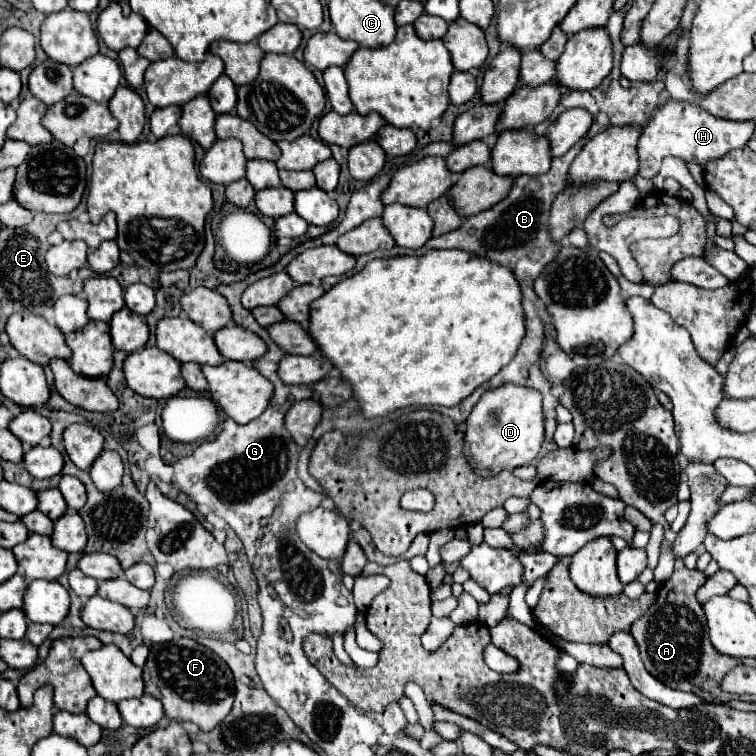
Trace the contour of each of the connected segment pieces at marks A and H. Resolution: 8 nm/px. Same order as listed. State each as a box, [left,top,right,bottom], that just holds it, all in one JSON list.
[[630,559,738,703],[638,99,754,177]]

